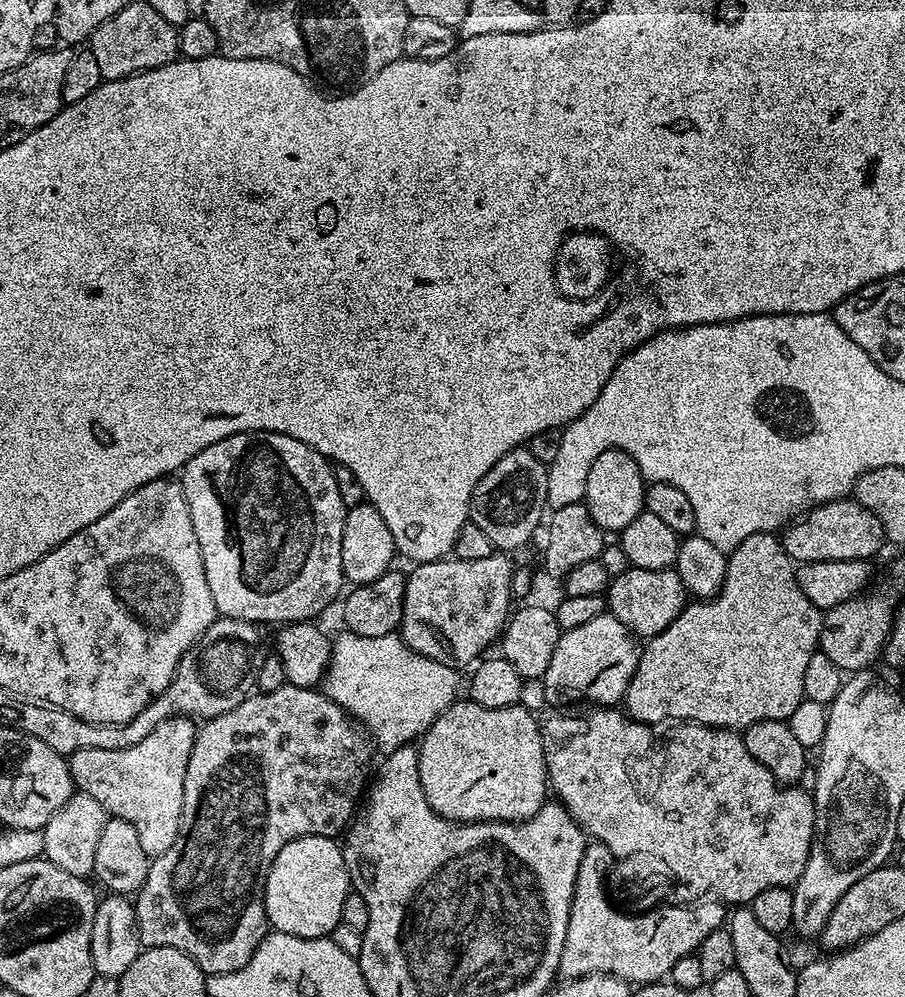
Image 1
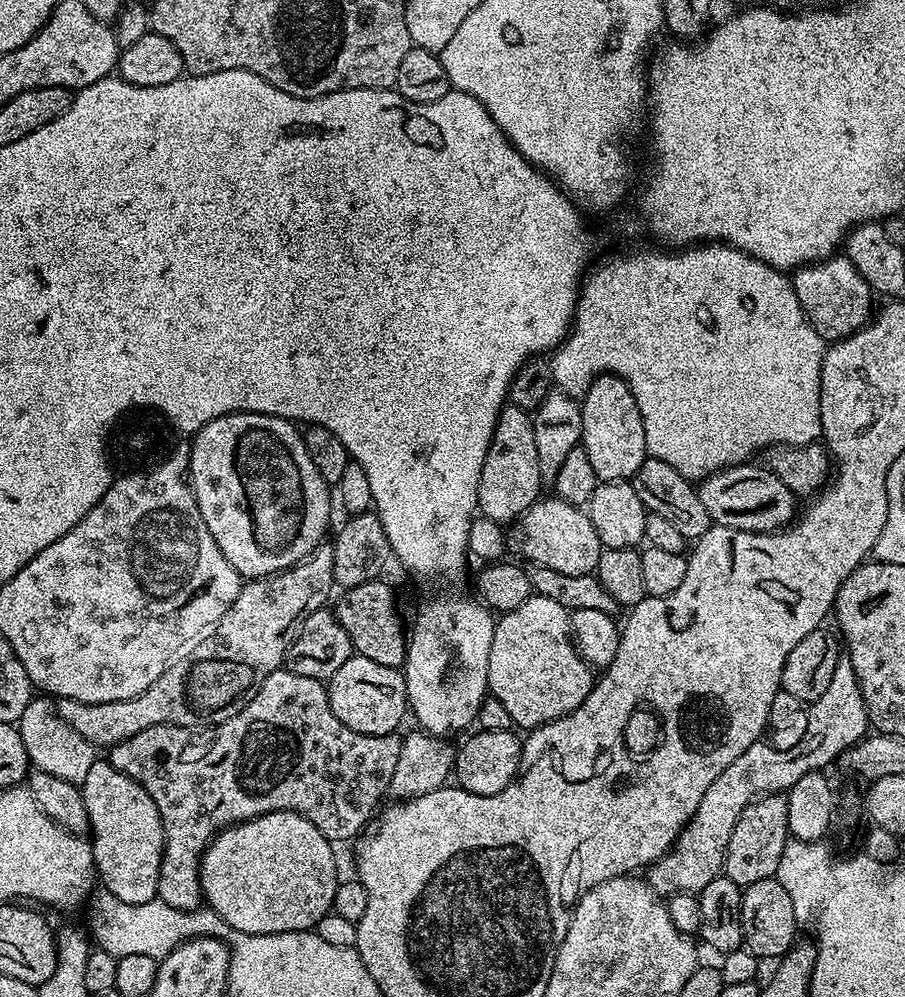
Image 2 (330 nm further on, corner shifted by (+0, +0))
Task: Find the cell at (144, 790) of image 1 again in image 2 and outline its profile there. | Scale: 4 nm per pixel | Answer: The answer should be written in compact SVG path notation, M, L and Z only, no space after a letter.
M97 758L80 785L86 802L92 857L101 889L121 902L141 904L157 899L158 874L164 853L164 831L158 806L146 790L122 770L114 770L107 759Z

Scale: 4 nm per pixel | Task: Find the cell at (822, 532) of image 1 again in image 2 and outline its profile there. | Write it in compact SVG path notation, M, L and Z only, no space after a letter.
M756 462L735 464L729 468L718 470L699 481L698 491L702 498L702 506L706 506L706 514L710 514L713 525L721 524L727 528L746 530L747 532L778 532L787 528L797 519L798 497L784 485L782 478L775 476L768 467L757 464Z

